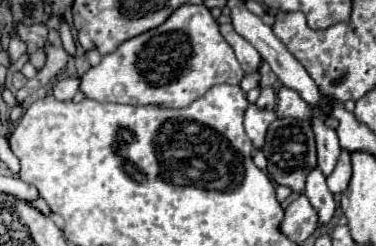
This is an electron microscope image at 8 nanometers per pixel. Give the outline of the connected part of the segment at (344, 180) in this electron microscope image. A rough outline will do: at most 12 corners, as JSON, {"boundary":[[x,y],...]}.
{"boundary":[[344,150],[334,172],[326,178],[332,194],[342,194],[352,174]]}

